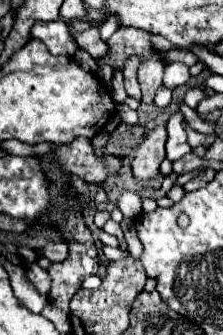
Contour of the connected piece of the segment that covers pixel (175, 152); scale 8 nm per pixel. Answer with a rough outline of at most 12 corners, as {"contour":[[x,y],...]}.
{"contour":[[178,110],[167,122],[167,158],[191,152]]}

